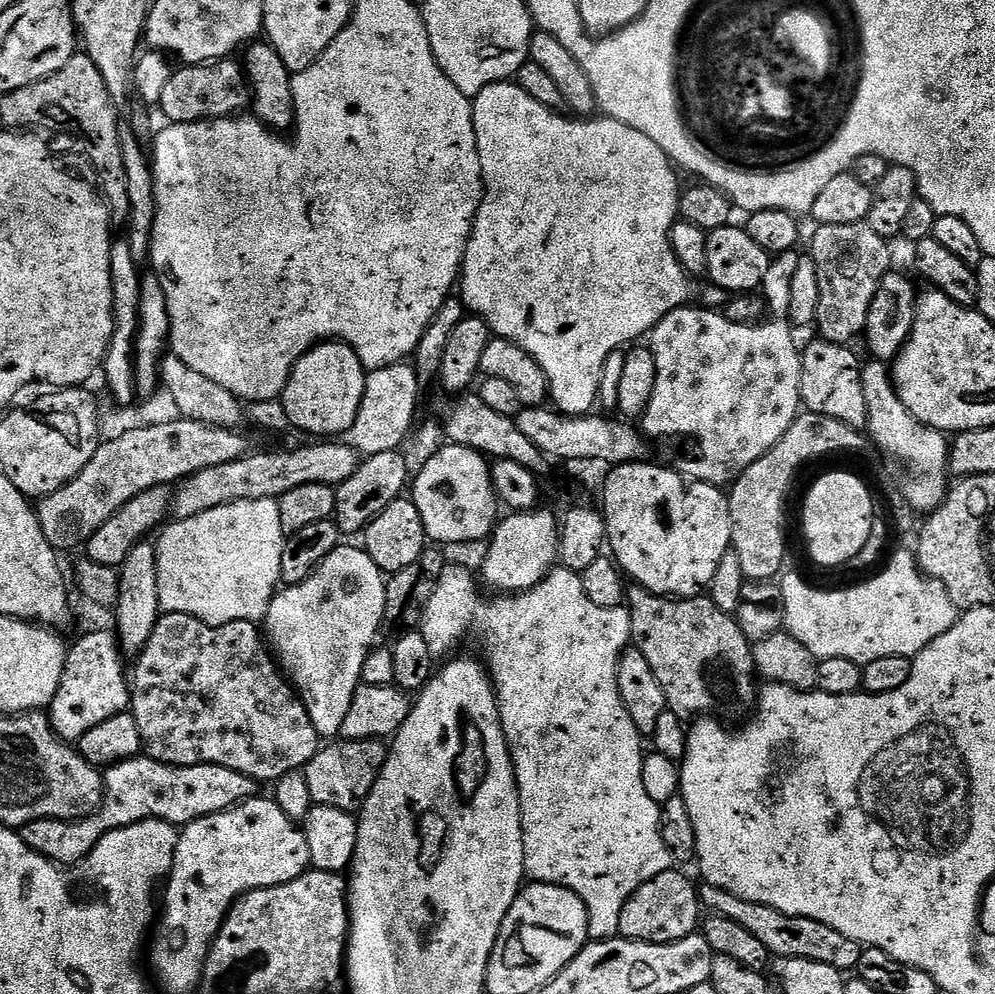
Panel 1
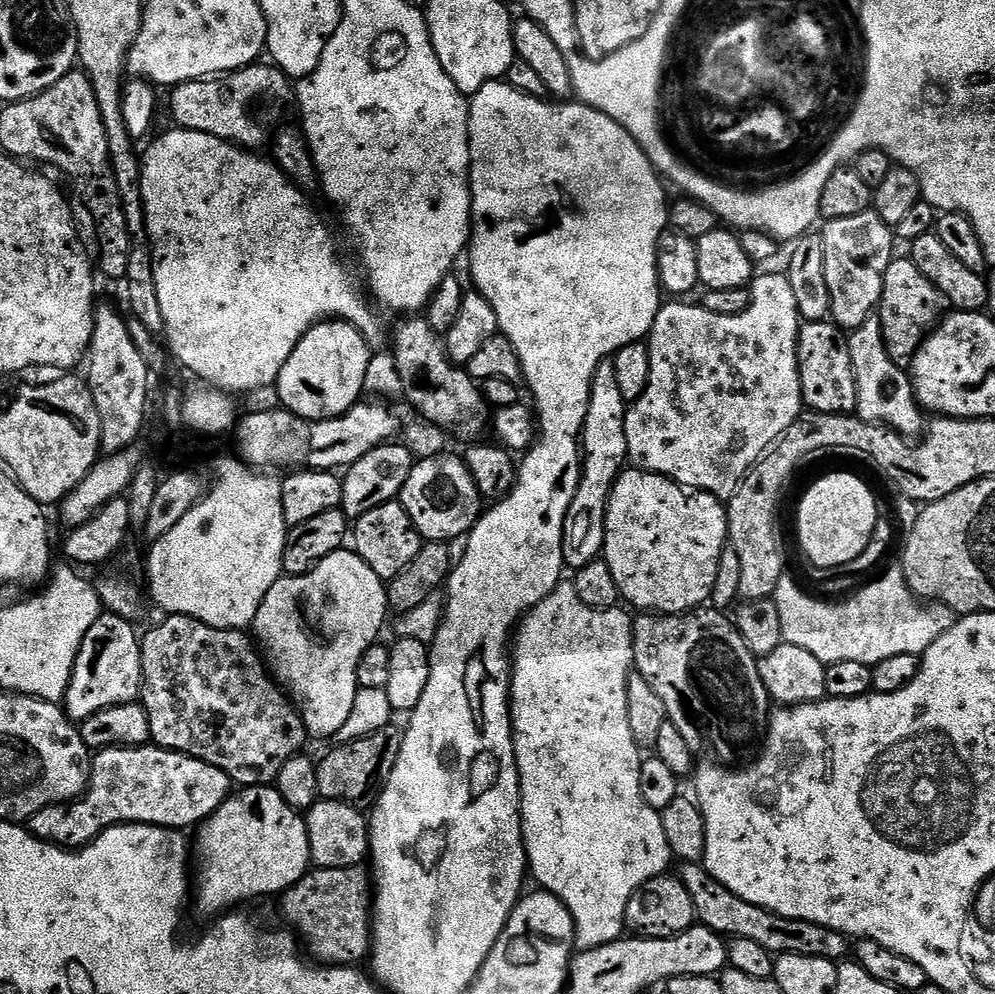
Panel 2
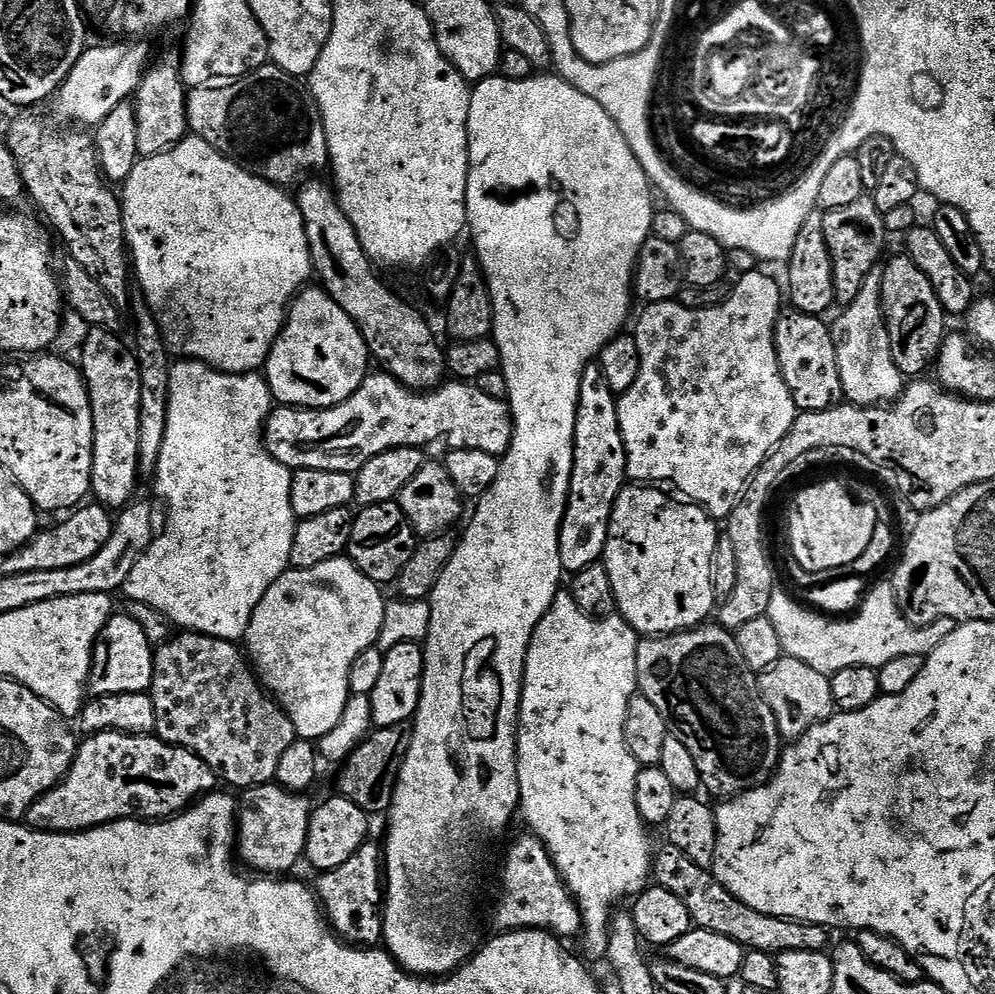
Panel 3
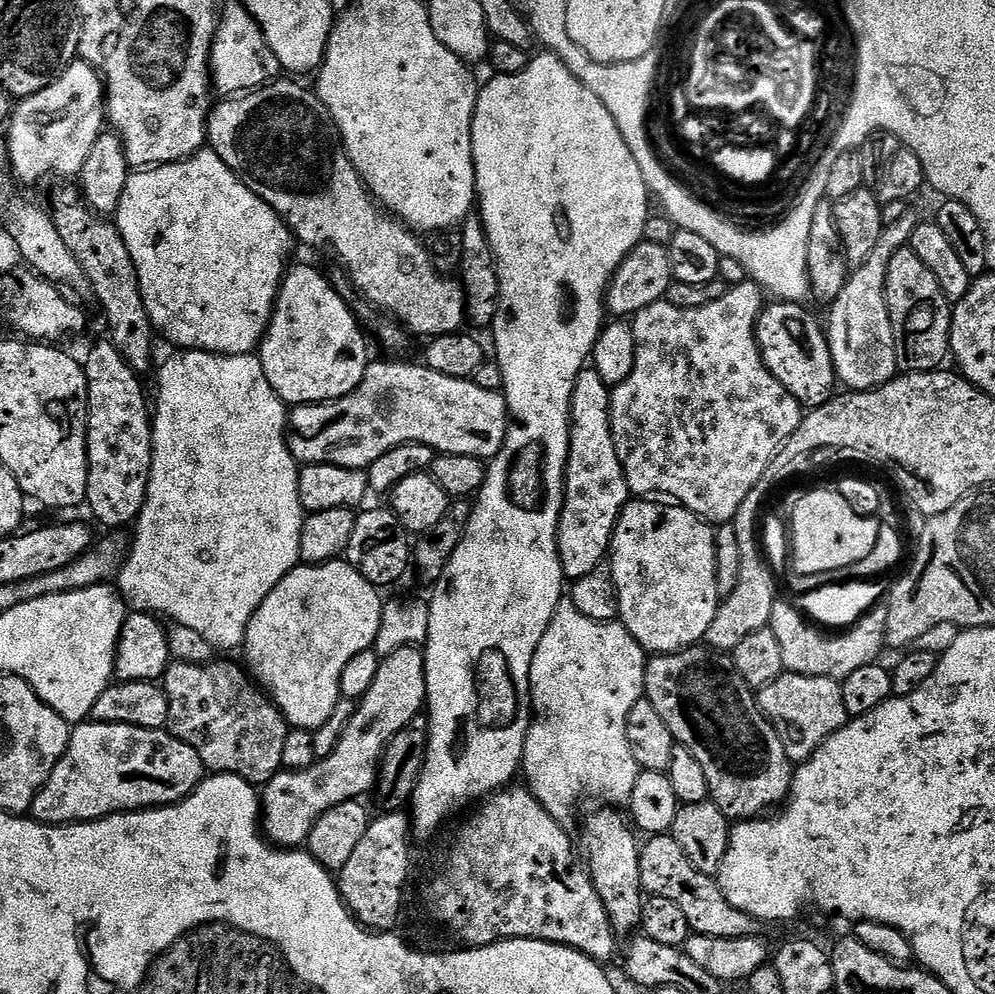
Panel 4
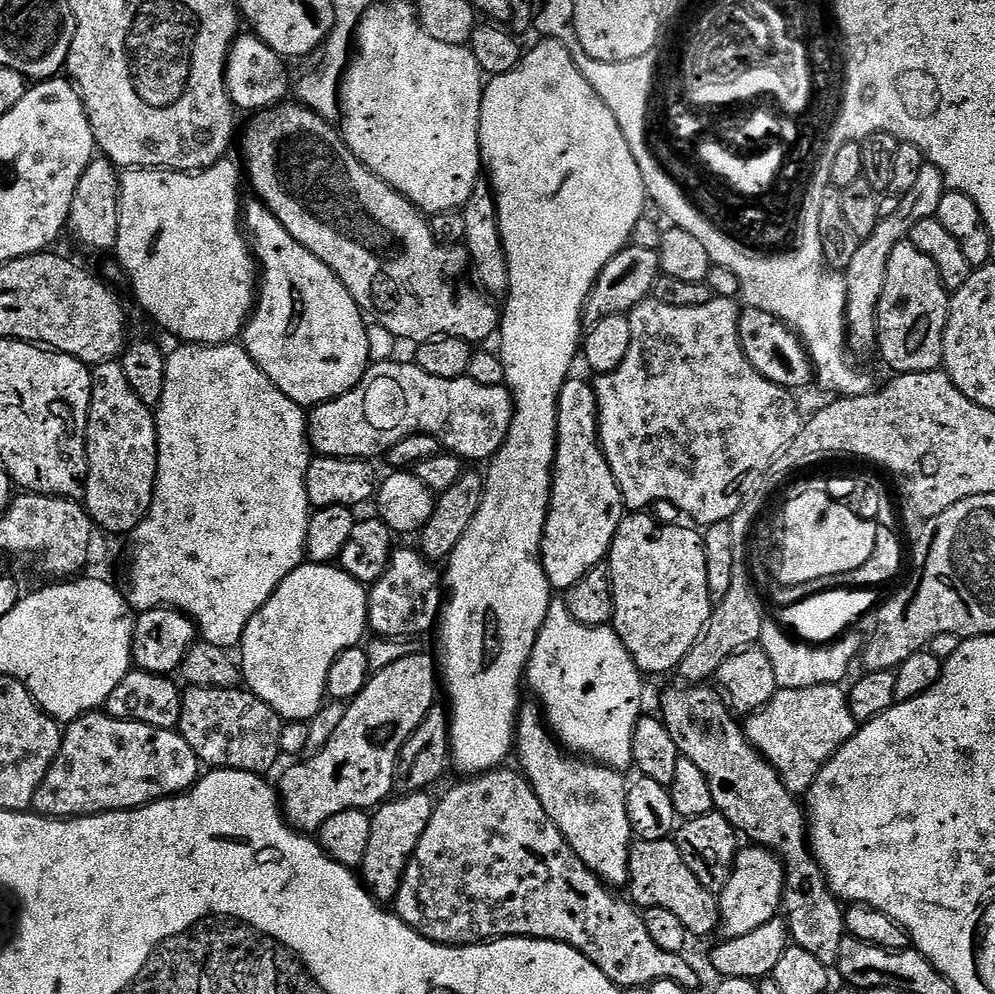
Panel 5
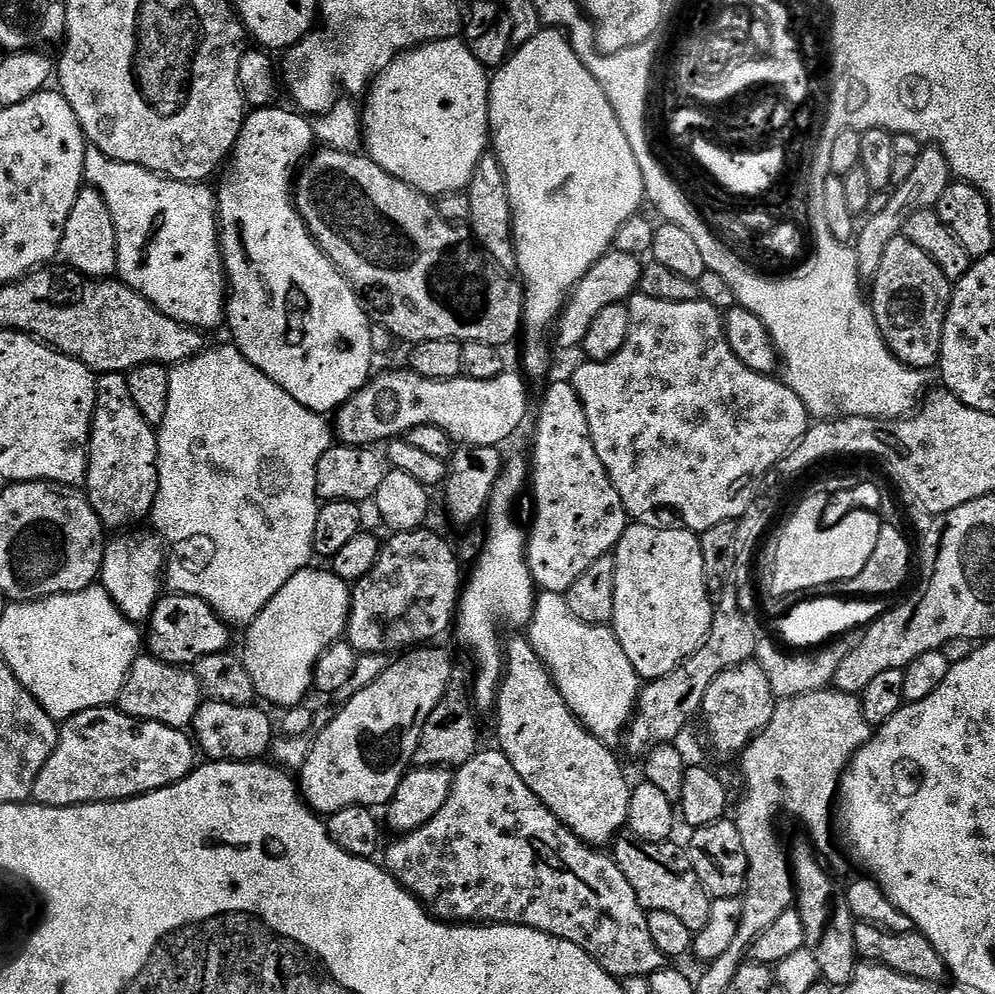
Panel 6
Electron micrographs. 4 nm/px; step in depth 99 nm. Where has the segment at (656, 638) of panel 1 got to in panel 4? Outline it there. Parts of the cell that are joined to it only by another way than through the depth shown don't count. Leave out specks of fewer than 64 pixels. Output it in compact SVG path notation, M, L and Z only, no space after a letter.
M707 646L687 648L681 652L671 652L665 656L659 654L653 655L651 659L647 661L644 669L644 696L650 702L654 702L654 710L658 710L658 715L661 716L662 722L666 722L666 726L670 726L670 734L674 734L677 745L686 750L690 750L690 754L694 754L694 758L698 758L698 762L702 762L702 770L706 770L708 800L716 804L718 810L722 810L722 814L728 817L729 821L755 820L763 817L769 810L775 809L787 801L788 793L792 791L794 765L786 754L786 746L782 746L782 738L778 738L774 726L766 719L764 712L760 709L757 693L748 685L746 678L742 678L742 674L738 674L731 655L716 652Z

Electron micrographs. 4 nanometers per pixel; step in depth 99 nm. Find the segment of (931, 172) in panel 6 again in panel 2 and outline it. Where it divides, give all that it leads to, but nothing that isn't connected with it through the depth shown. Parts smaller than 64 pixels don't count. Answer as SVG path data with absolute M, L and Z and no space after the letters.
M873 318L860 328L851 329L846 343L856 379L855 415L871 424L883 424L905 438L919 437L926 428L925 413L916 400L911 375L890 358L879 319Z

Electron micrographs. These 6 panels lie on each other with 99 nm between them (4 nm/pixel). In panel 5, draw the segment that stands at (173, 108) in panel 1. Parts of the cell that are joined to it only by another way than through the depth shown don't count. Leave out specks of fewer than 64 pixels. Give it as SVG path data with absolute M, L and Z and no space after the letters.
M281 102L273 108L265 108L263 111L255 113L251 117L252 120L248 125L243 125L242 136L244 132L244 164L246 169L246 180L252 183L255 195L265 208L269 208L276 218L284 226L288 228L288 233L292 235L300 244L306 246L310 250L310 254L314 254L322 262L326 262L326 266L330 266L330 270L334 270L336 277L342 282L342 286L346 286L346 290L350 290L350 294L354 298L354 302L365 313L376 315L376 320L389 332L392 336L397 336L400 340L412 340L411 342L419 342L421 340L429 340L435 336L453 336L454 338L462 338L469 342L477 342L476 340L488 340L497 335L500 326L501 309L496 308L493 297L480 287L479 283L474 279L472 273L472 259L468 257L468 250L463 246L449 246L440 244L438 238L434 238L434 230L430 223L429 217L421 212L415 204L412 204L403 194L386 183L378 174L374 174L361 162L358 157L348 148L341 129L337 127L331 120L324 119L314 110L304 107L299 102Z

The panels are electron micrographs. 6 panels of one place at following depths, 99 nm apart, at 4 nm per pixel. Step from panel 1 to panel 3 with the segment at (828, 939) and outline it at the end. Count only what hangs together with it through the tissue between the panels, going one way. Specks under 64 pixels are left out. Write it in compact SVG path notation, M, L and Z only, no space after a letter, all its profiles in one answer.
M665 843L664 849L654 856L654 880L659 887L670 890L670 894L678 894L686 910L690 910L693 925L705 928L714 934L726 934L726 938L734 938L746 950L762 950L779 954L786 950L814 950L823 952L829 947L829 929L821 924L798 922L786 918L774 918L770 914L758 914L758 910L750 910L746 902L738 902L726 886L716 881L711 870L698 866L678 850L678 846Z

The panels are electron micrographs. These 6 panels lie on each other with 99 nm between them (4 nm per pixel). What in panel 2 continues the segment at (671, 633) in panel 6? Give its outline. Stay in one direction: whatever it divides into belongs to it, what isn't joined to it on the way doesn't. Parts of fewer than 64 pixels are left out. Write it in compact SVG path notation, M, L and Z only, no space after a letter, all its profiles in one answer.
M629 467L621 472L620 477L614 482L612 493L608 499L608 509L606 510L602 558L610 566L610 571L614 573L614 582L618 582L620 598L625 605L633 604L634 607L640 608L636 610L644 614L663 614L665 616L679 616L685 612L690 612L707 605L712 599L714 578L718 578L718 562L722 558L727 544L728 509L717 496L712 496L708 492L697 492L690 488L683 488L680 484L667 480L664 476L650 474L649 472L639 472L633 467Z

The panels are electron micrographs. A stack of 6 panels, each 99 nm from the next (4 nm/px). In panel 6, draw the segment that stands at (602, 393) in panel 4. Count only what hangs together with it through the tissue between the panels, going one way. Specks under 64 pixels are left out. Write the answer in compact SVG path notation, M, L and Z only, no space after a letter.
M567 379L554 381L545 390L540 413L536 416L536 437L532 440L530 455L530 496L531 492L536 503L536 517L528 532L530 574L537 589L566 594L570 586L574 586L574 582L578 582L578 578L598 562L598 558L615 549L630 523L622 498L618 498L618 490L614 490L606 474L606 466L602 466L602 458L598 458L598 450L594 450L582 398L578 398L574 386Z

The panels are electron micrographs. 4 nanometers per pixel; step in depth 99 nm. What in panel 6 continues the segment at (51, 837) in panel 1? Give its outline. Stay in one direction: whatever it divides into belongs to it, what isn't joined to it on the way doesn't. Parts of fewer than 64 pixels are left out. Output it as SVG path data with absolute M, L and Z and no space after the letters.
M119 707L91 708L79 712L59 725L60 745L50 754L46 766L34 782L32 800L48 808L73 808L75 804L107 804L109 800L129 800L169 788L184 780L197 767L197 749L187 731L162 726L149 720L135 720L121 712Z

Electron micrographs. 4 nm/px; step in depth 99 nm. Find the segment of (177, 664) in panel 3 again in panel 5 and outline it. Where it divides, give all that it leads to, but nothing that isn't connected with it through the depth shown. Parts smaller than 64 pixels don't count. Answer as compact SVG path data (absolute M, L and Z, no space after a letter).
M188 686L183 689L182 695L184 701L178 731L182 738L186 738L186 742L190 742L190 750L194 750L201 765L212 770L233 768L239 772L268 774L268 771L282 760L280 715L253 692L240 686Z

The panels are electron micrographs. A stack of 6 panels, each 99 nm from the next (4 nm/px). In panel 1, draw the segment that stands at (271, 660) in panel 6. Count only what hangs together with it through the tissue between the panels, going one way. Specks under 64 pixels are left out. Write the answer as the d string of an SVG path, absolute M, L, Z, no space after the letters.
M341 546L325 558L303 582L281 587L272 597L268 612L263 618L262 628L266 633L267 643L278 657L278 663L296 689L300 701L306 706L310 722L314 722L314 730L318 730L321 738L339 737L342 721L350 710L350 702L357 688L361 687L362 666L373 647L372 639L375 638L376 631L384 624L385 583L385 573L374 566L363 547Z

